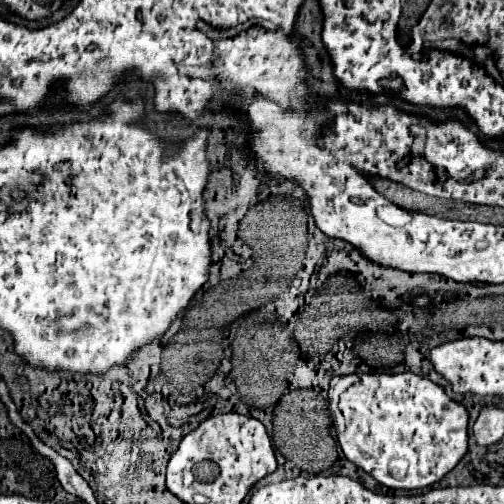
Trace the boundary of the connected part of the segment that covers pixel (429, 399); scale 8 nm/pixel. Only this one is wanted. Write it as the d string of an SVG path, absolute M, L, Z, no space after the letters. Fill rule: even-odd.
M358 373L334 377L328 403L346 459L386 487L430 487L452 471L468 451L466 407L428 377L416 373Z

